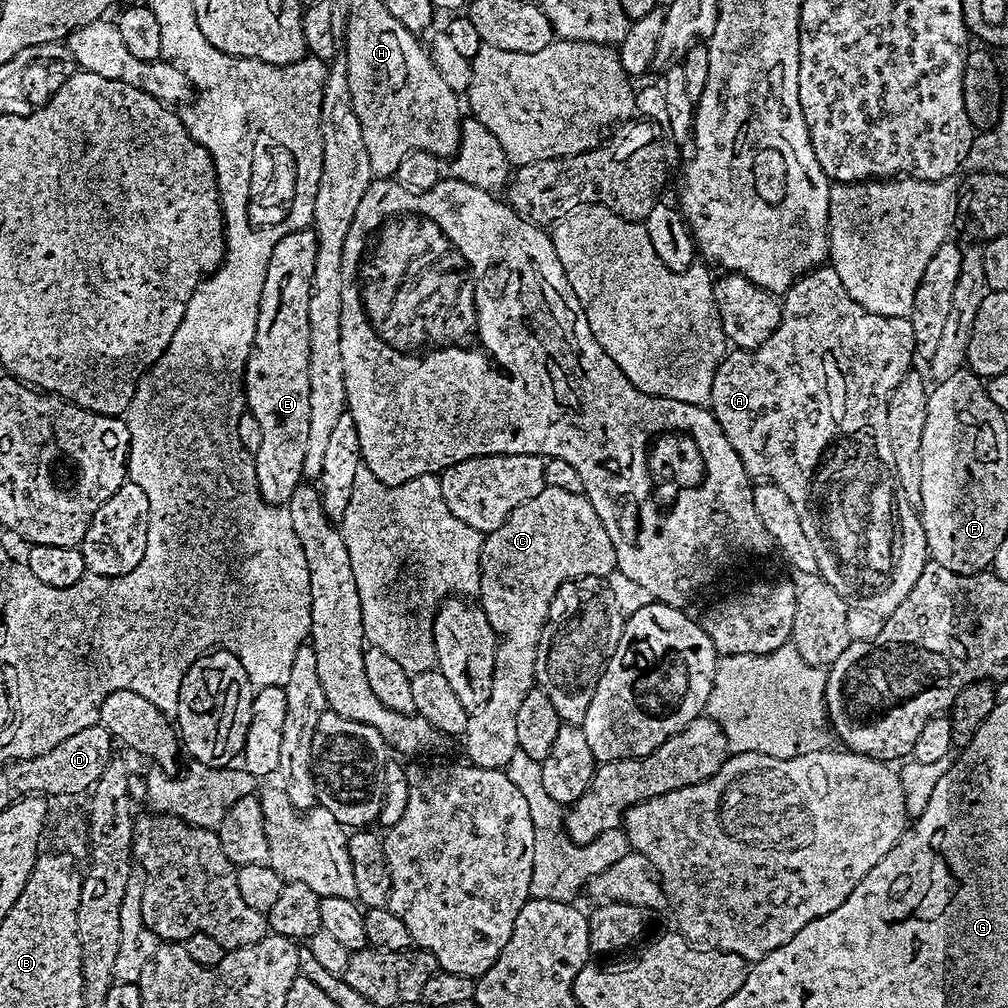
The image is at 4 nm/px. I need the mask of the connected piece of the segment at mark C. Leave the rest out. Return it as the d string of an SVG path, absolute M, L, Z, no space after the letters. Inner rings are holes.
M545 486L542 494L534 494L522 506L518 506L498 526L498 530L484 537L480 555L480 590L478 603L496 635L494 674L490 682L490 694L482 706L471 709L466 730L462 735L464 752L471 763L480 768L507 769L509 761L518 750L518 709L526 694L536 683L536 655L542 638L544 624L548 621L550 602L562 584L581 576L606 578L616 570L616 545L610 542L602 518L594 510L585 495L570 494L570 490L558 490Z

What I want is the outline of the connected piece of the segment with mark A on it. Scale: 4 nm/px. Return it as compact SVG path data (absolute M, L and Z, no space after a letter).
M821 266L801 276L783 297L784 309L782 322L766 342L757 348L741 348L732 350L720 361L714 374L712 387L712 403L710 411L716 417L718 426L726 434L726 442L734 446L734 454L742 458L742 466L748 471L749 477L760 482L777 484L786 490L786 498L794 502L794 510L798 510L798 518L802 518L802 534L810 541L814 554L818 557L818 576L825 580L848 603L849 608L866 610L866 614L878 614L887 617L899 606L902 598L914 590L914 582L918 582L918 574L922 574L924 565L929 563L928 543L924 533L924 523L920 520L917 509L906 502L906 494L902 494L902 482L898 482L898 470L894 470L894 457L890 451L890 438L886 431L886 410L890 394L908 372L913 371L916 360L914 346L914 326L907 316L894 318L882 314L870 314L850 294L846 294L846 286L842 286L842 278L831 266Z

